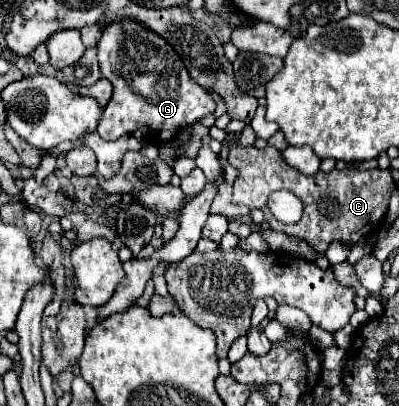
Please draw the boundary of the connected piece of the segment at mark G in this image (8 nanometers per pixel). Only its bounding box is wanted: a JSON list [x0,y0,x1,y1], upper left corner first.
[96,20,216,144]

